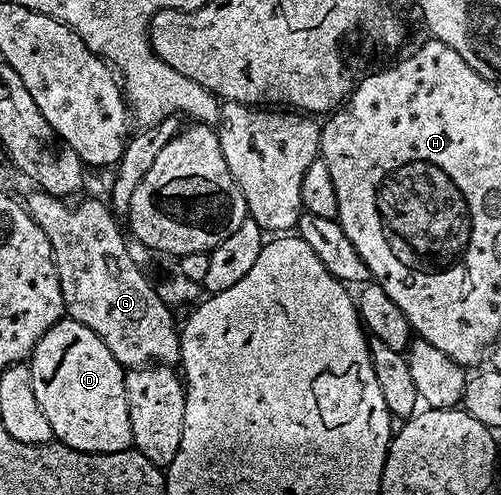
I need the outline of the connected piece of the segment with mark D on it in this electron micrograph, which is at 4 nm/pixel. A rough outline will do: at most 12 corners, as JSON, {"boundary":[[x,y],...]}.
{"boundary":[[61,318],[28,357],[54,440],[133,445],[126,372]]}

